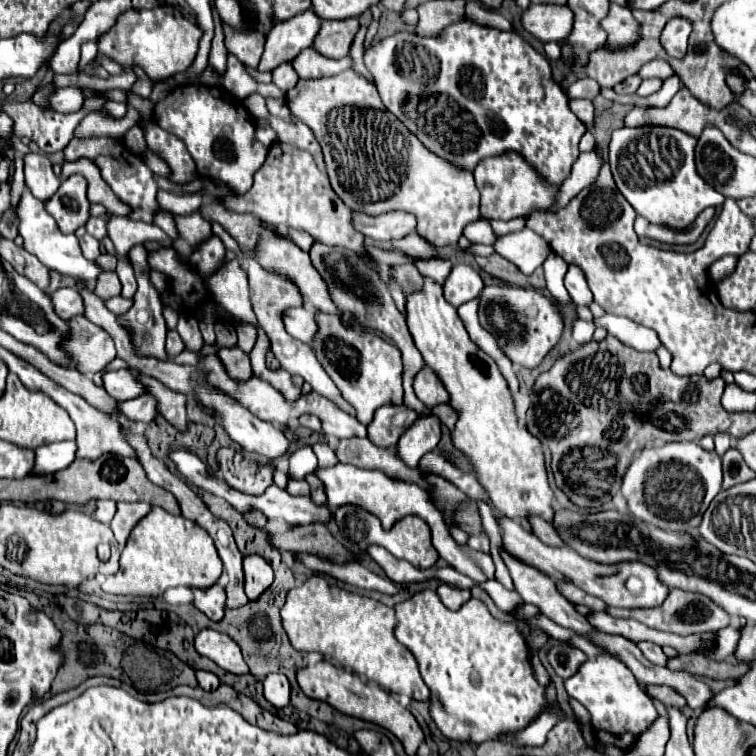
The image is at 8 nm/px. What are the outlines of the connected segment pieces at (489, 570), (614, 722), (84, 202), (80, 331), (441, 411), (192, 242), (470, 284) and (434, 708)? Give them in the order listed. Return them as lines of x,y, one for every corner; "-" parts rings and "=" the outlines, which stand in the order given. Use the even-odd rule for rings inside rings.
466,545
461,546
461,548
466,554
473,556
474,561
480,566
480,568
482,568
482,571
486,574
488,579
494,579
495,566
489,555
470,550
=
608,654
598,656
596,660
586,660
580,670
566,680
566,692
570,698
588,708
596,738
604,744
614,744
624,750
628,750
636,742
638,734
642,734
658,716
652,700
638,686
628,666
=
70,176
60,184
56,194
44,202
46,212
54,216
64,234
74,234
90,218
90,202
86,198
86,180
=
84,316
72,318
70,326
72,332
70,338
64,342
64,348
78,362
76,366
82,374
96,374
116,358
114,342
106,334
106,330
94,326
94,322
=
440,404
440,406
436,406
436,408
432,410
432,414
440,416
440,420
442,420
450,430
454,430
454,422
458,420
458,412
456,412
450,404
=
194,210
190,216
174,216
174,218
180,232
180,238
174,240
174,250
178,250
182,256
190,256
196,244
212,236
210,222
202,218
200,210
=
456,264
444,280
444,296
452,306
460,306
478,298
484,284
480,274
468,264
=
422,590
412,598
398,602
396,612
396,638
416,658
420,674
432,692
430,714
446,738
460,742
482,744
496,740
502,732
524,730
546,704
544,686
534,678
530,664
530,650
526,638
514,622
502,622
490,614
486,604
470,598
460,610
448,610
434,590

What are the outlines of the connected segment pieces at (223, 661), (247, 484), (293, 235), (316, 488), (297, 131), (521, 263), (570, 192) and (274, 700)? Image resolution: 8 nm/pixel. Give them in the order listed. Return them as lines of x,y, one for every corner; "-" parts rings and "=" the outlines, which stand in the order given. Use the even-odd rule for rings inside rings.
208,628
200,630
200,634
196,636
194,646
202,656
208,656
210,660
214,660
226,672
248,674
248,666
242,658
240,646
228,634
208,630
=
222,448
218,452
220,478
224,478
232,488
236,488
244,494
262,494
272,484
274,468
270,464
242,466
240,458
242,458
240,452
236,452
232,448
=
290,232
288,236
290,236
290,240
292,240
292,242
296,242
304,252
308,252
308,250
310,250
310,246
314,244
314,238
310,238
310,236
308,236
308,234
304,234
304,232
=
310,474
308,478
306,478
306,482
310,484
310,500
314,502
314,504
324,504
326,502
326,494
324,494
324,486
318,482
318,478
314,476
314,474
=
270,116
268,122
276,130
276,136
278,136
280,142
286,142
286,144
292,144
292,146
298,146
302,150
312,152
318,168
324,170
324,160
322,160
320,144
316,142
314,134
310,132
310,128
306,124
302,124
296,118
294,118
294,124
288,124
288,122
284,122
282,118
276,118
276,116
=
530,228
500,236
494,250
516,264
524,274
532,274
550,254
548,242
=
596,148
580,154
580,158
572,166
572,174
562,184
562,190
558,194
558,206
552,212
564,208
582,188
590,186
598,178
598,172
602,166
604,166
604,158
600,156
600,152
=
268,674
264,680
264,696
276,708
288,706
290,704
290,682
288,682
288,678
284,674

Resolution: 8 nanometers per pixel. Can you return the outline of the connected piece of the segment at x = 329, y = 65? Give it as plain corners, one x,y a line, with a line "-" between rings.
308,48
296,60
292,60
292,66
294,66
294,70
298,72
300,78
336,76
336,74
350,68
350,58
346,56
342,60
332,60
332,58
326,58
326,56
318,54
318,50

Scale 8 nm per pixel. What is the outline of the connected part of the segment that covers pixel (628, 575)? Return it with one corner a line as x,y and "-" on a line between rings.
500,516
500,528
504,530
504,534
502,534
504,548
510,550
510,554
514,554
522,562
528,562
534,568
542,570
552,580
566,580
566,582
576,584
584,592
588,592
596,598
602,598
608,606
616,606
616,608
652,608
652,606
660,606
664,602
664,598
668,596
668,588
664,584
660,584
654,568
650,568
642,562
620,562
620,564
614,564
614,566
606,566
606,564
600,564
600,562
590,562
590,560
574,554
574,550
570,550
570,546
560,546
560,548
546,546
542,540
538,540
530,532
528,522
510,520
506,516

